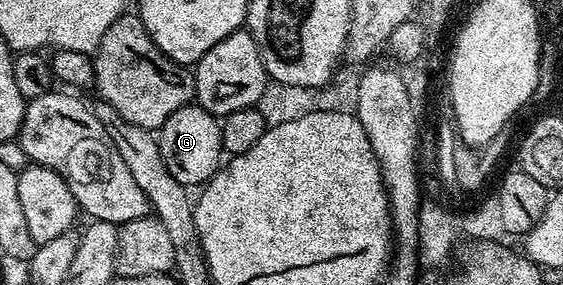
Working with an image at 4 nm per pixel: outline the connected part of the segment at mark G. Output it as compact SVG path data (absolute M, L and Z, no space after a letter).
M196 102L184 104L179 110L175 110L175 114L171 114L171 118L167 118L167 122L159 130L159 139L163 162L167 162L167 170L175 174L175 182L186 186L201 186L222 167L223 149L218 117L203 110Z

